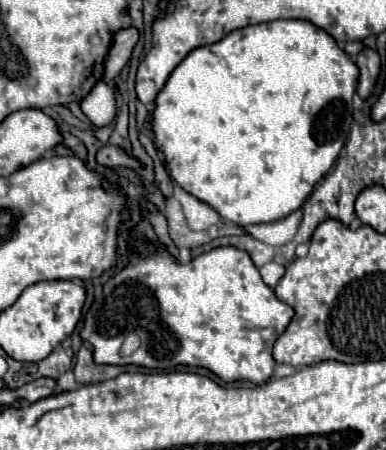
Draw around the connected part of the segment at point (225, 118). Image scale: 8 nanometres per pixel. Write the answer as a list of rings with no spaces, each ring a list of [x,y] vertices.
[[[276,19],[276,21],[236,29],[212,45],[192,49],[178,63],[178,67],[170,73],[166,85],[158,91],[158,95],[154,99],[154,111],[148,119],[148,123],[150,123],[152,135],[154,135],[154,143],[156,143],[158,151],[164,155],[164,165],[170,171],[172,181],[186,193],[190,193],[196,199],[210,205],[222,219],[238,223],[242,227],[248,227],[254,223],[270,223],[270,221],[282,219],[288,213],[302,207],[302,203],[312,193],[314,185],[334,165],[334,161],[344,145],[342,121],[344,121],[344,113],[352,109],[354,91],[356,91],[356,65],[348,59],[348,55],[334,43],[334,39],[326,31],[318,29],[310,21]]]

